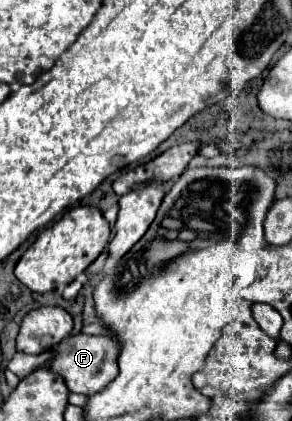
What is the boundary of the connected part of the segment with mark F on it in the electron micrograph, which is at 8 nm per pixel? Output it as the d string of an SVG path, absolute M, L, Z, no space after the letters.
M70 336L70 342L56 346L56 358L50 364L58 374L64 376L70 392L96 394L104 390L118 376L118 340L114 336Z

